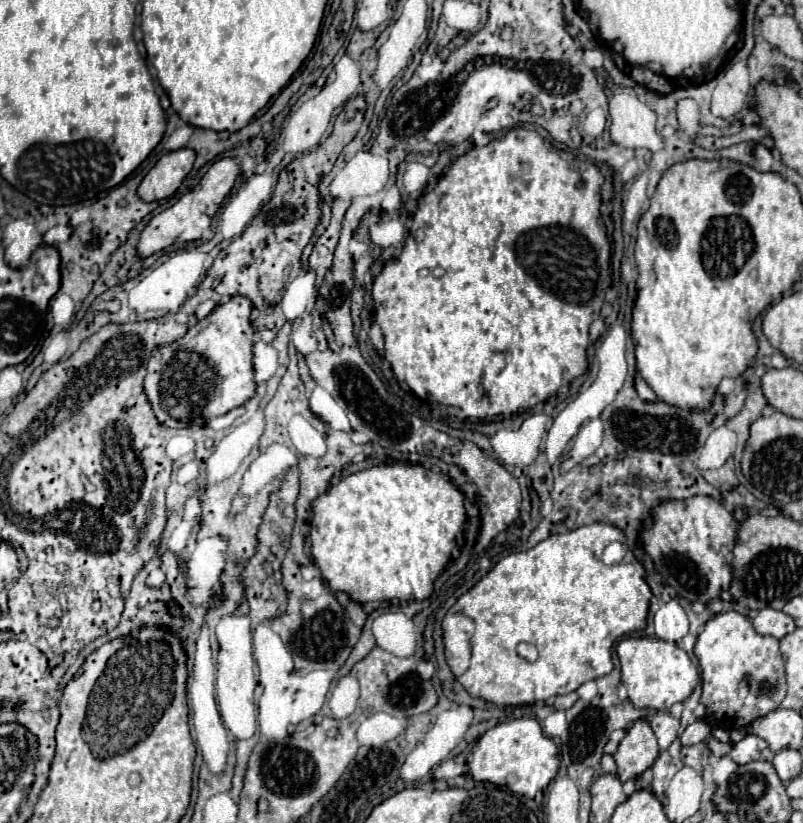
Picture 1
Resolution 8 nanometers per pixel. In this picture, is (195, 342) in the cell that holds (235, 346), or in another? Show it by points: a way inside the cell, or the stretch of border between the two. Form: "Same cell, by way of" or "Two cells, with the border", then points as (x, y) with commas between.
Same cell, by way of (214, 343)

